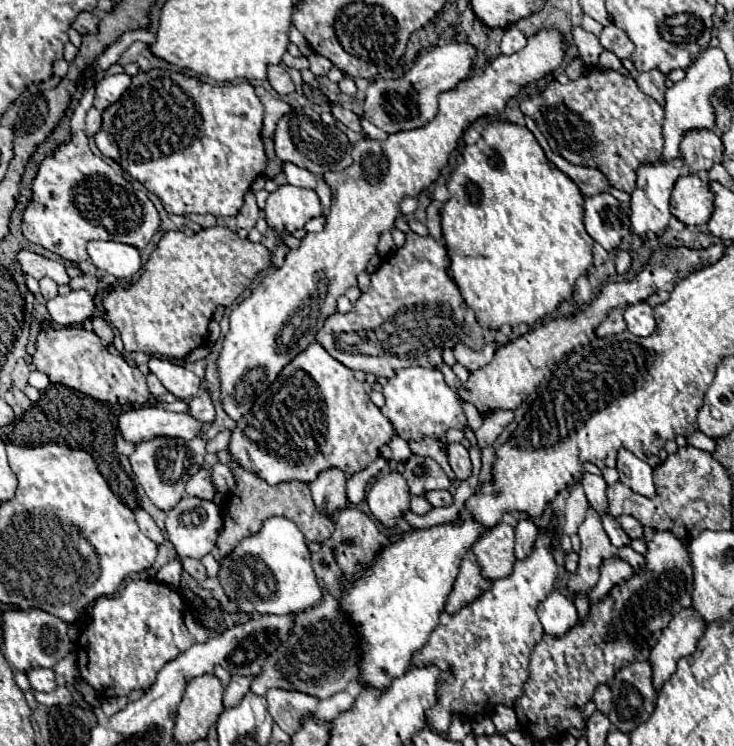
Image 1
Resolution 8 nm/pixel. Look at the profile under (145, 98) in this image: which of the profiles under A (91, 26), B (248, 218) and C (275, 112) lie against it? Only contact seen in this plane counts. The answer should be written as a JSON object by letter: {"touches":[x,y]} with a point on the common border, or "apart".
{"A":"apart","B":{"touches":[243,201]},"C":{"touches":[263,109]}}

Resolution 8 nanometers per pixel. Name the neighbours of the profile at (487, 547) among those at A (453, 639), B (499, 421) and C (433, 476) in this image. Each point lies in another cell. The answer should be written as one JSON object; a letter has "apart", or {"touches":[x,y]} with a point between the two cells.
{"A":{"touches":[508,575]},"B":"apart","C":"apart"}

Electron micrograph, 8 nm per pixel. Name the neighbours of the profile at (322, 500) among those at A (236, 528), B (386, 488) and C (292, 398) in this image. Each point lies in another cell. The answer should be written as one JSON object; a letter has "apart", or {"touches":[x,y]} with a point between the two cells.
{"A":{"touches":[315,506]},"B":"apart","C":{"touches":[329,470]}}

